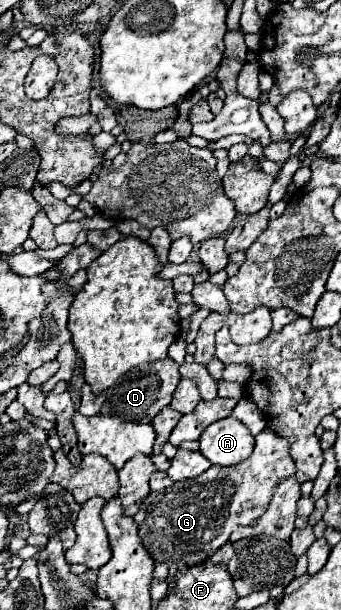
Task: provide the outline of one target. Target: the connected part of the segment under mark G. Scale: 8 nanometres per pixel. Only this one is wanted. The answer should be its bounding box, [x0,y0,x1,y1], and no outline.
[134,427,296,563]

